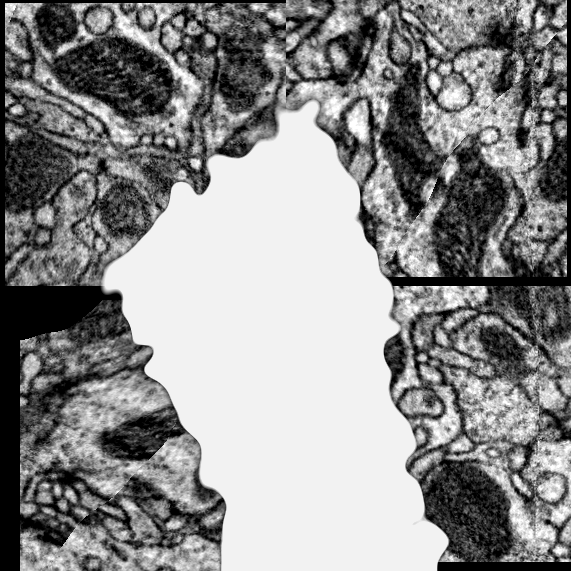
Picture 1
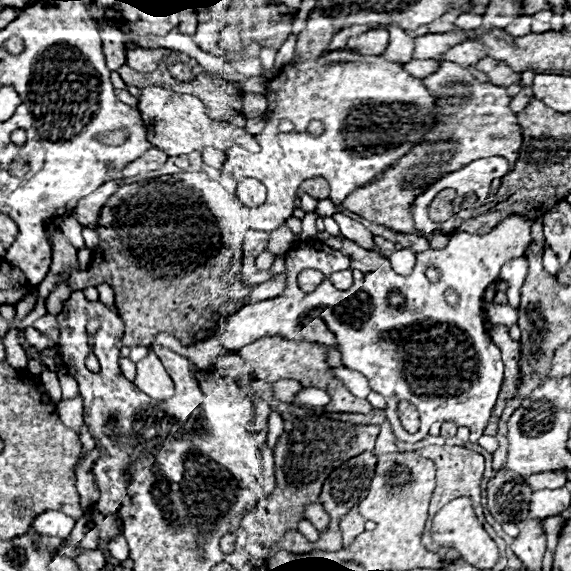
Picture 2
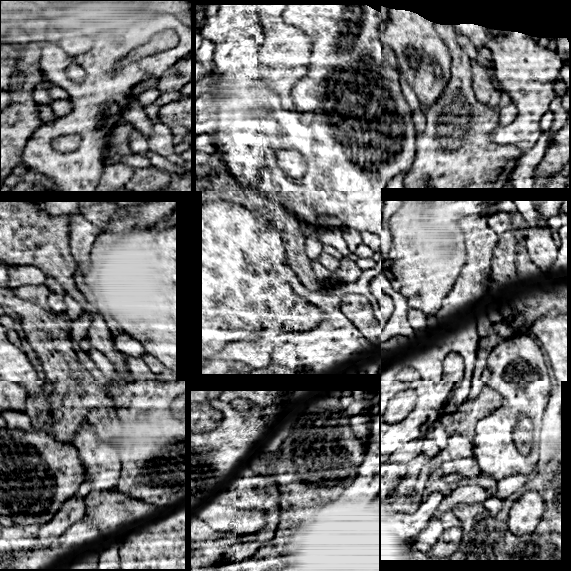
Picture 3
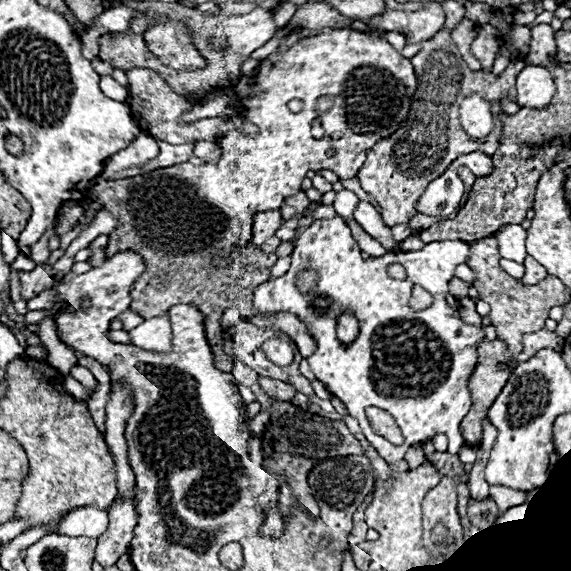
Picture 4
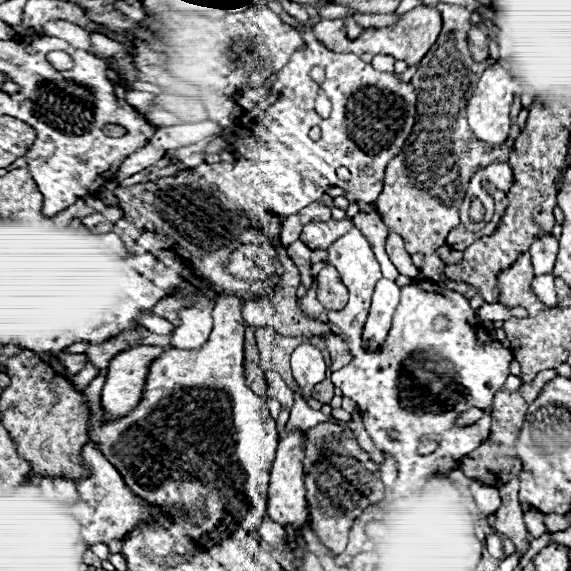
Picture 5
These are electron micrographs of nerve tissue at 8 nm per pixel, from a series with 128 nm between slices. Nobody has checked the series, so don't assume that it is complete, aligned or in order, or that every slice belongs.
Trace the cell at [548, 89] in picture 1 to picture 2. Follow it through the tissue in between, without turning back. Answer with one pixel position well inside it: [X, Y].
[310, 450]

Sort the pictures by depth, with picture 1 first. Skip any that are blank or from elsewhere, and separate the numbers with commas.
1, 2, 4, 5, 3

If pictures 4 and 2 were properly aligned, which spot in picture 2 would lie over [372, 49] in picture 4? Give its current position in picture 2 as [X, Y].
[362, 73]

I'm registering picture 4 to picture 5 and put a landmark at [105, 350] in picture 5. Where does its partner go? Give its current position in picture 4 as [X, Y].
[103, 357]

